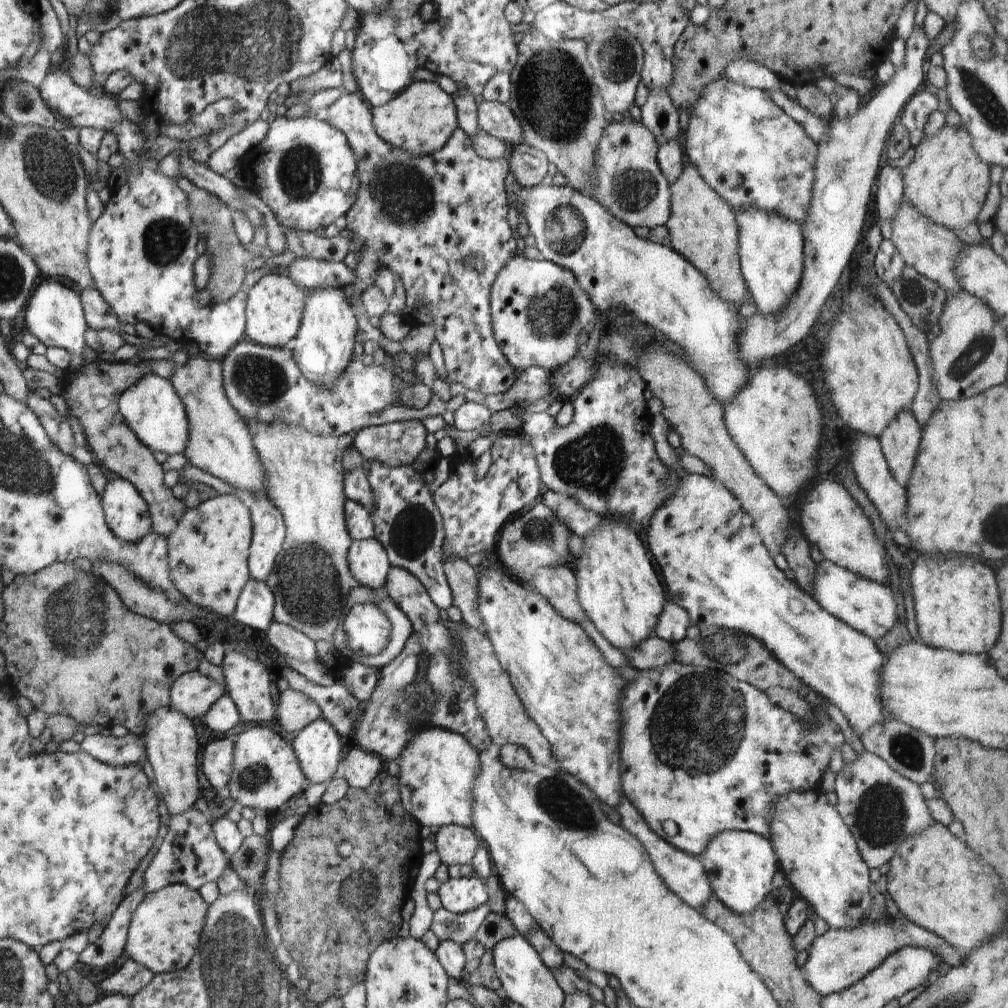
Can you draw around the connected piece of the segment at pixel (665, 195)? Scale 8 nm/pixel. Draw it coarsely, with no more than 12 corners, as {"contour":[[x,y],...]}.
{"contour":[[617,117],[597,141],[595,199],[631,229],[672,216],[656,137]]}

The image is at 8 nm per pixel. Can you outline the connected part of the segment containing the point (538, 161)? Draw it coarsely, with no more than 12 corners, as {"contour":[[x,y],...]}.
{"contour":[[522,142],[512,147],[509,169],[520,187],[544,180],[549,160]]}

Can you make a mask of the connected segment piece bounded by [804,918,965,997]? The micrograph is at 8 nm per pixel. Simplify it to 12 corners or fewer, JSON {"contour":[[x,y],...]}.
{"contour":[[908,919],[828,929],[808,948],[821,997],[846,990],[901,948],[948,966],[964,955]]}

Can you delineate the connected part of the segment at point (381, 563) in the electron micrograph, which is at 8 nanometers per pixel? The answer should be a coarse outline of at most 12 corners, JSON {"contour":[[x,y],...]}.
{"contour":[[353,540],[350,572],[383,592],[391,564],[379,540]]}

